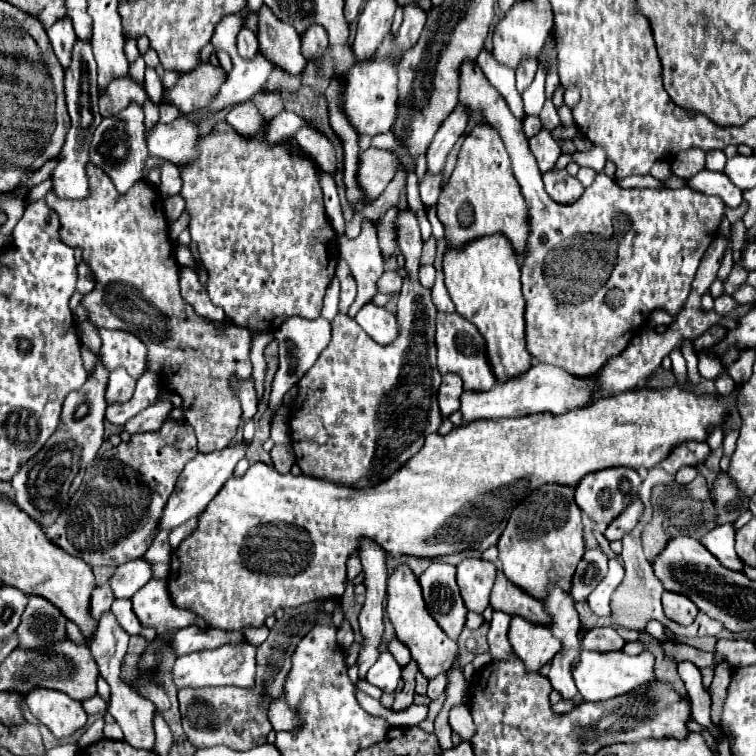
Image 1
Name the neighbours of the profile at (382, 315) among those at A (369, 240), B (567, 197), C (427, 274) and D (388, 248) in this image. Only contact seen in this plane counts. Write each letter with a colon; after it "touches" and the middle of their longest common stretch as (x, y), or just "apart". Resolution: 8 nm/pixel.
A: touches (361, 308)
B: apart
C: apart
D: apart

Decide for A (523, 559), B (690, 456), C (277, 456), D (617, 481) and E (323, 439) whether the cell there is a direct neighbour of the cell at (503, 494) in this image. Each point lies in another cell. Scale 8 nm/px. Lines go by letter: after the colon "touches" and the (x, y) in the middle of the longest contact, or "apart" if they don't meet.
A: touches (506, 522)
B: touches (679, 443)
C: touches (277, 470)
D: touches (604, 468)
E: touches (380, 480)

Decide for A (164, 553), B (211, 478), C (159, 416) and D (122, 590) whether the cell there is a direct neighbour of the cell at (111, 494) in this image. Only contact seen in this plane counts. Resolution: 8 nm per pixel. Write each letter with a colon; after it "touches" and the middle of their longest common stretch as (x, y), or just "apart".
A: touches (152, 542)
B: touches (174, 489)
C: touches (150, 431)
D: touches (130, 560)

